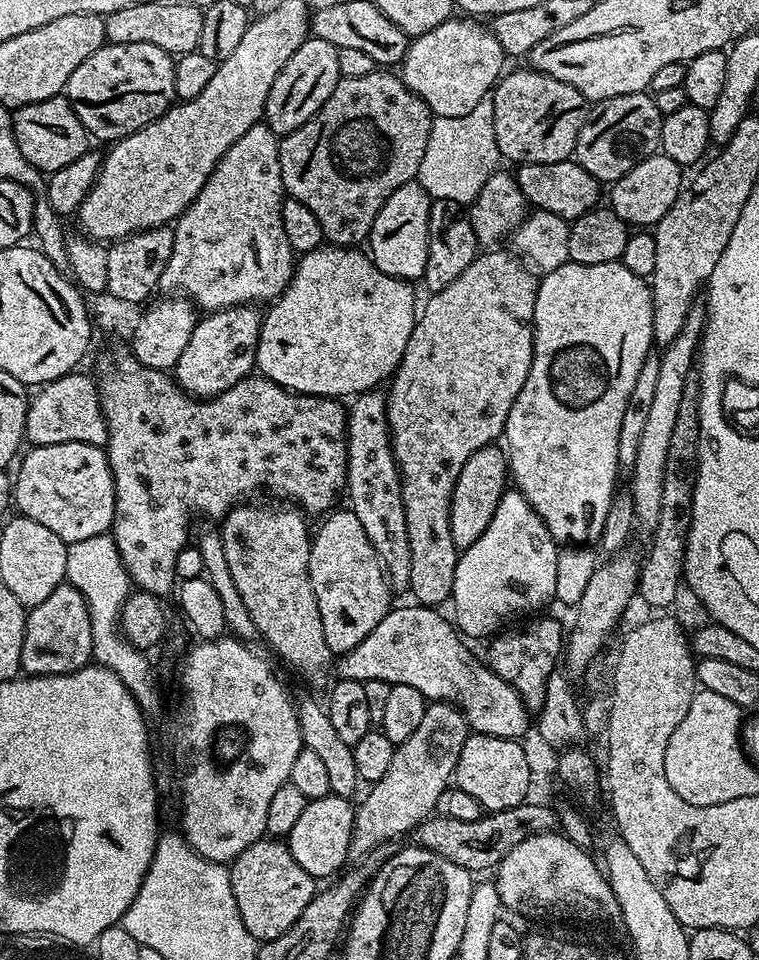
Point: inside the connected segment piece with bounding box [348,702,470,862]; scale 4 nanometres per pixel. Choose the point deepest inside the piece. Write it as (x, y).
(423, 766)

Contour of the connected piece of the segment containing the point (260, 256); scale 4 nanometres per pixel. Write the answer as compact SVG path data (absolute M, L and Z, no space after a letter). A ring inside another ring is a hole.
M263 122L250 126L250 130L246 130L246 134L242 134L242 138L238 138L238 142L234 142L214 166L194 202L190 202L187 210L174 221L174 250L170 262L166 262L166 270L162 270L159 291L183 294L205 313L240 305L264 306L275 301L286 290L294 267L294 253L286 238L286 230L282 230L280 217L280 207L285 199L280 140Z

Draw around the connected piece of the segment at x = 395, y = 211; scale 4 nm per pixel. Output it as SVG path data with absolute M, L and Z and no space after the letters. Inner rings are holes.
M417 182L403 184L384 200L374 226L368 232L367 251L372 257L374 266L382 274L390 274L399 280L416 282L423 277L428 257L428 231L430 230L430 206L432 197Z

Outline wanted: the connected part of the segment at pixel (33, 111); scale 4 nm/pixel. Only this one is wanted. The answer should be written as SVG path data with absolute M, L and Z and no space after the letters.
M67 95L51 96L42 102L15 109L12 112L12 125L18 150L22 150L26 162L45 174L62 170L62 166L70 166L74 158L82 158L82 154L90 151L89 134L82 126L78 114L74 114Z

